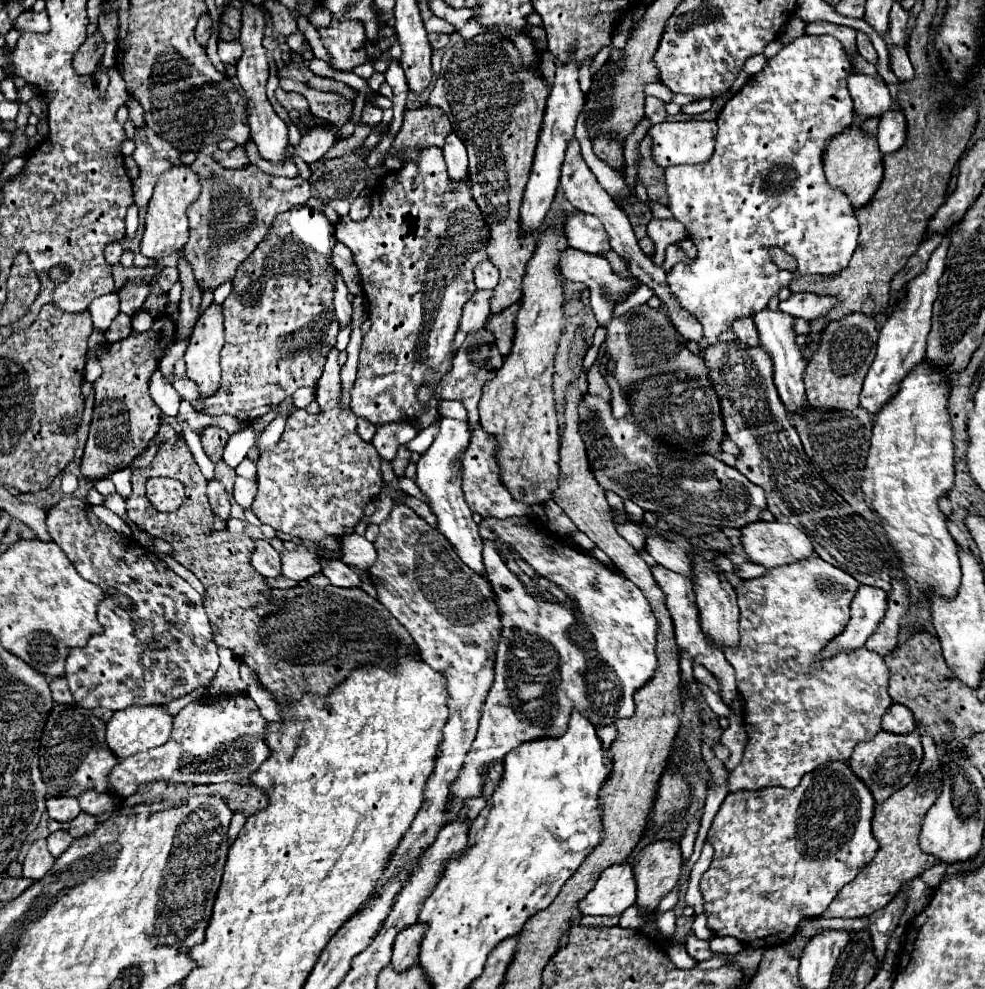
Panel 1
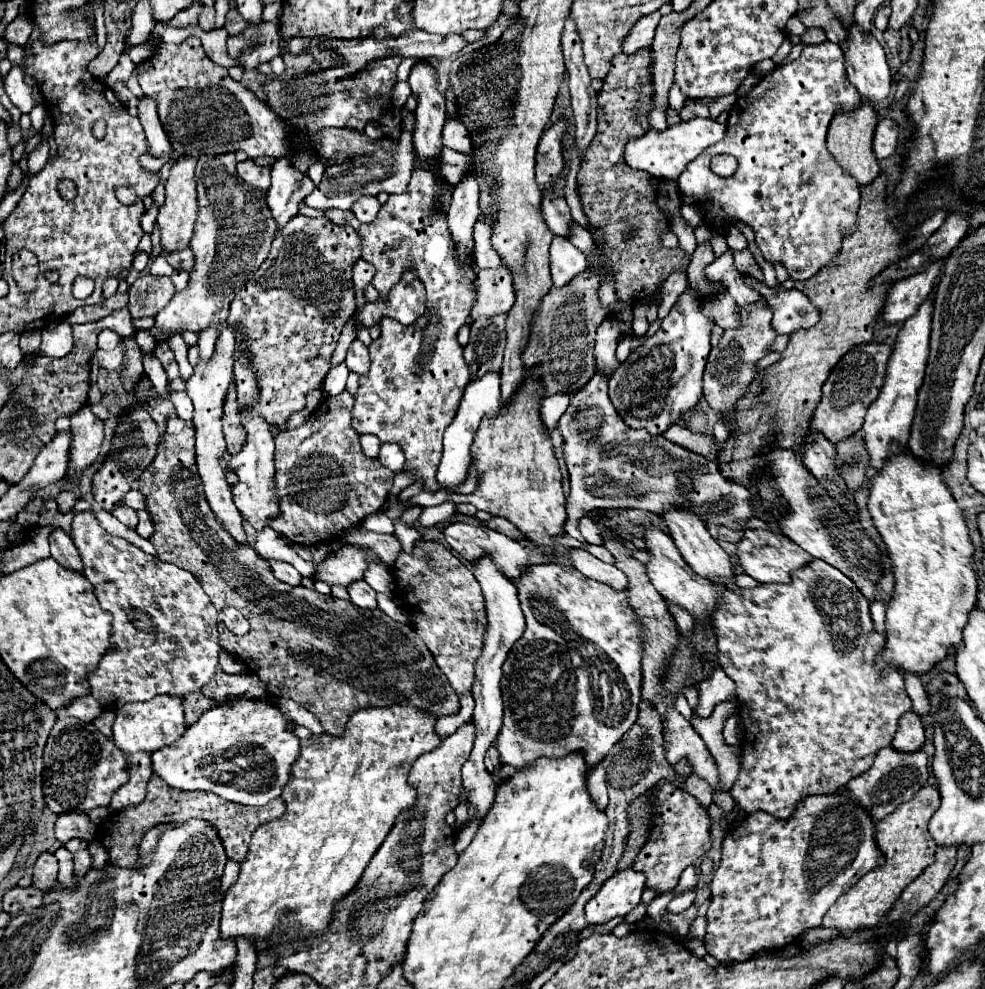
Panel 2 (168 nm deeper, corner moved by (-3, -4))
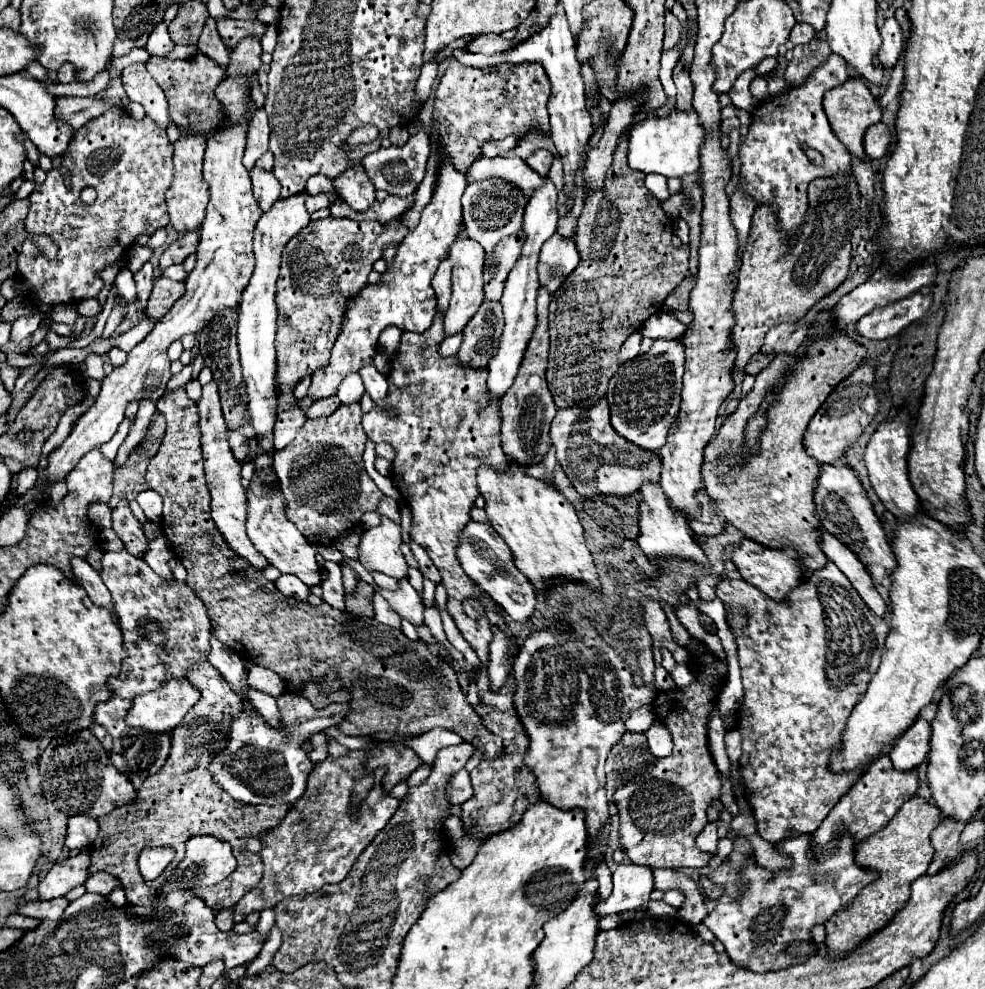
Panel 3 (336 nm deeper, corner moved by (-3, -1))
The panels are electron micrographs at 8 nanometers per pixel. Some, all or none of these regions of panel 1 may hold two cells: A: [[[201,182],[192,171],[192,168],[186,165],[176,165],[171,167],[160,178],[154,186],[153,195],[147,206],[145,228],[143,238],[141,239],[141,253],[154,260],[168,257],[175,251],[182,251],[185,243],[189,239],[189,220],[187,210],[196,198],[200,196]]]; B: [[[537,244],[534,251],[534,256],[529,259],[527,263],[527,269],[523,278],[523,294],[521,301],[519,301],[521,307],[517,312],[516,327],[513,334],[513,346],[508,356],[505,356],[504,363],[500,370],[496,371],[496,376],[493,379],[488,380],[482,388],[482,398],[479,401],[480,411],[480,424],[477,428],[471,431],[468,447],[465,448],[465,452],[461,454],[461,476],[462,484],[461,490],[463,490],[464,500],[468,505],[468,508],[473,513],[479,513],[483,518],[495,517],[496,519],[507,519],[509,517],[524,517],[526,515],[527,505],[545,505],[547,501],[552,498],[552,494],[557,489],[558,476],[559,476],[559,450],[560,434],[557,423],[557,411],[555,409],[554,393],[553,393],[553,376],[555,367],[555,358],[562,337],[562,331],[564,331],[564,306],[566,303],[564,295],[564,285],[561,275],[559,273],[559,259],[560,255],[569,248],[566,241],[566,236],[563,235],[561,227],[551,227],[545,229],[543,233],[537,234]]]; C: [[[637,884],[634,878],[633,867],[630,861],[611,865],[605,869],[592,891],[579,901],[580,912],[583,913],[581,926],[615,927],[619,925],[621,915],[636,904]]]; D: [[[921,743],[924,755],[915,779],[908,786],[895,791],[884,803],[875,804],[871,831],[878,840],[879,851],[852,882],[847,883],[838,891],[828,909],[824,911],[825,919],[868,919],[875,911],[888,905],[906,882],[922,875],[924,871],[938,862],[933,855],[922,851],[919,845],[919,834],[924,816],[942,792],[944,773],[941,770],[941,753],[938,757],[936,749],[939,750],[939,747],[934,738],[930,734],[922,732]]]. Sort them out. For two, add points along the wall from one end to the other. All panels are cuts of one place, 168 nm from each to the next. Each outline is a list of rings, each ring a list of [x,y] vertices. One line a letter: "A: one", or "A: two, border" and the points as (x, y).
A: one
B: two, border (479, 426), (495, 439), (494, 458), (502, 483), (514, 498), (527, 504)
C: two, border (620, 915), (601, 915), (583, 916)
D: one

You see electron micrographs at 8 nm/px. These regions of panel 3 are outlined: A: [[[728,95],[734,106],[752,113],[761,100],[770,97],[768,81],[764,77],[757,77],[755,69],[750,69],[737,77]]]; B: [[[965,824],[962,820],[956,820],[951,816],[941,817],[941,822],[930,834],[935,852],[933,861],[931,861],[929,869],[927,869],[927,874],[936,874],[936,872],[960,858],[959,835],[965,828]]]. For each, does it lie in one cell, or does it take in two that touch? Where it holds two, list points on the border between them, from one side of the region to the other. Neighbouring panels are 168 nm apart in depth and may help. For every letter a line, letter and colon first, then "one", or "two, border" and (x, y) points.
A: two, border (756, 77), (750, 82), (749, 91), (760, 100)
B: one

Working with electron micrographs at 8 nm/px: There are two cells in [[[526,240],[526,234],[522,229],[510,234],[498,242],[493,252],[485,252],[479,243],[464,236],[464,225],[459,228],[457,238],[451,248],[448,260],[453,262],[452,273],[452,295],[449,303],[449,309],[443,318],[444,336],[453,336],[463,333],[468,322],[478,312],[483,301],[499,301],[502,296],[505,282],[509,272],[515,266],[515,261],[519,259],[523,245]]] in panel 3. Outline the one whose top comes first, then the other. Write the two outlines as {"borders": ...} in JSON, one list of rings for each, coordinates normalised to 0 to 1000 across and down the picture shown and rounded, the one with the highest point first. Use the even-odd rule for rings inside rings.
{"borders":[[[[471,228],[466,231],[464,241],[458,251],[458,256],[455,263],[460,265],[459,276],[459,298],[456,306],[456,312],[450,322],[450,337],[451,340],[460,340],[461,338],[470,337],[475,326],[485,315],[489,305],[492,302],[491,297],[491,263],[492,253],[482,246],[482,243],[475,242],[471,239]]],[[[530,232],[518,237],[506,245],[501,255],[494,255],[491,263],[491,304],[507,304],[510,299],[513,285],[517,275],[527,262],[534,237]]]]}

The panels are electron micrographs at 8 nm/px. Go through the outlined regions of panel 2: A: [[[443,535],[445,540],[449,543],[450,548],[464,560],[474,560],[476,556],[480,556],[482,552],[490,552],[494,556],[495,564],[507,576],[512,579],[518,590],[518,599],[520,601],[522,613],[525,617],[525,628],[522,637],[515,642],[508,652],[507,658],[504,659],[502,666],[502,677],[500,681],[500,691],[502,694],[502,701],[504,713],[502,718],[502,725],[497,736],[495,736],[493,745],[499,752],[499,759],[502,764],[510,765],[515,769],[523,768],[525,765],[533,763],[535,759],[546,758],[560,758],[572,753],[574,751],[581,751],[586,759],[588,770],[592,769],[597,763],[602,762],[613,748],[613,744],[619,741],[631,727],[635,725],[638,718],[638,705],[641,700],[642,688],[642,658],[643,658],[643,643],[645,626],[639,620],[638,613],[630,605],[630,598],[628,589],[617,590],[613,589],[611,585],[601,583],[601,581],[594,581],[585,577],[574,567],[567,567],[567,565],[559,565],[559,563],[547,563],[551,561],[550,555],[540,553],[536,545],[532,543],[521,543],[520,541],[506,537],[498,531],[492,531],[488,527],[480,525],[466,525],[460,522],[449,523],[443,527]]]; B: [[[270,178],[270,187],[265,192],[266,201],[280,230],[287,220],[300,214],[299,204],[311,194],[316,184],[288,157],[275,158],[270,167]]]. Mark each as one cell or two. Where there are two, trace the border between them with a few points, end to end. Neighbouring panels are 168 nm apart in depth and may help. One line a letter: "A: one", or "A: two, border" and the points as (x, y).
A: two, border (546, 563), (533, 563), (525, 566), (521, 570), (520, 575), (512, 579)
B: one

